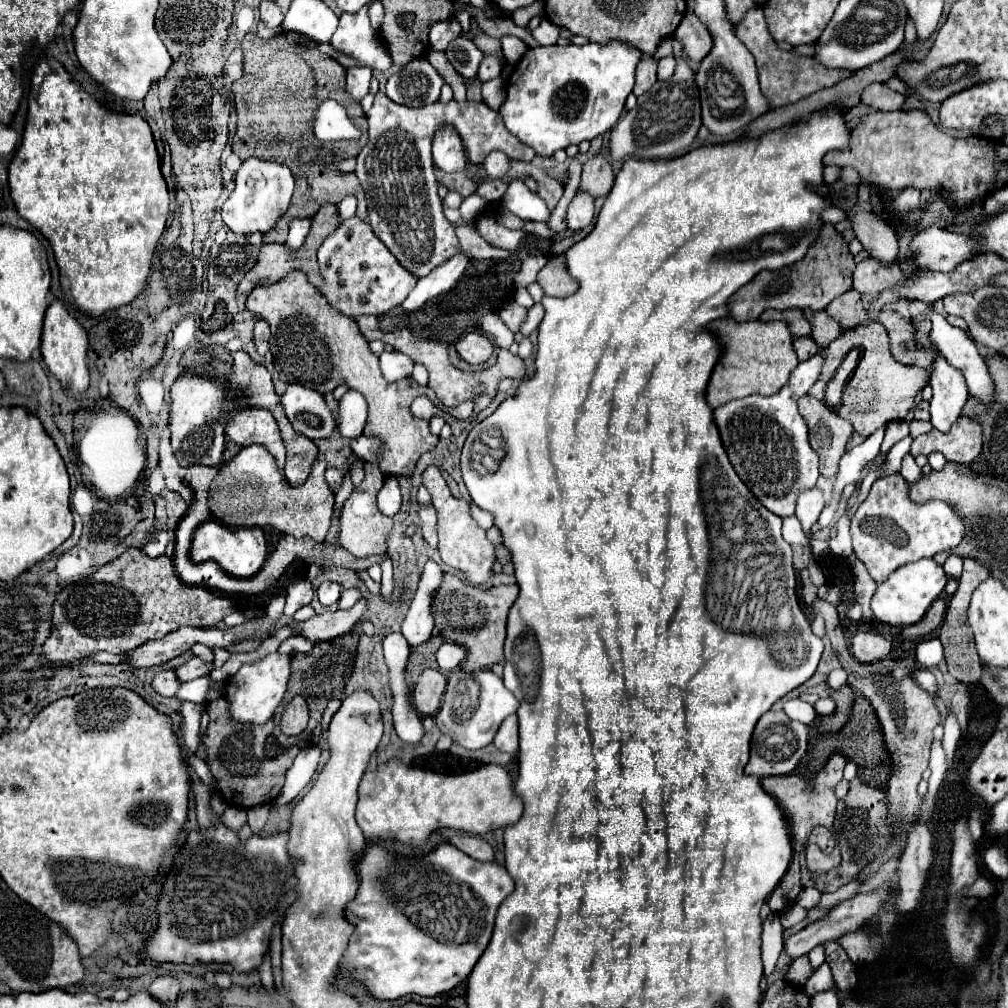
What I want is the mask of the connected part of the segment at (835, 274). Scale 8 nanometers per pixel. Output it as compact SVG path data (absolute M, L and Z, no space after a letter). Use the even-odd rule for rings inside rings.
M823 223L817 239L813 241L813 245L809 247L809 251L801 261L791 263L791 267L781 267L777 271L759 271L755 279L751 279L745 287L735 291L727 303L729 317L735 321L755 321L761 315L761 311L769 307L773 309L809 307L813 311L821 311L835 297L843 295L853 287L853 271L855 271L855 261L853 261L853 255L849 253L845 239L831 223ZM815 285L821 285L823 289L821 297L813 295Z

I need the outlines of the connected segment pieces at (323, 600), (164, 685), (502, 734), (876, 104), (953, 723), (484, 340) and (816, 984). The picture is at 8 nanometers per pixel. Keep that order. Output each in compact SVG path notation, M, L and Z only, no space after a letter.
M323 581L317 589L317 599L321 605L333 605L339 601L341 595L341 585L335 581Z
M159 671L153 681L151 681L151 687L163 695L163 697L175 697L177 689L179 689L179 679L175 677L173 671Z
M515 713L509 715L501 723L501 727L499 727L497 735L495 735L495 741L493 741L499 751L517 753L517 749L519 749L519 731L517 731L517 727L519 727L519 723L517 723L517 715Z
M873 83L863 91L861 103L877 111L897 111L903 105L903 95L897 91L891 91L885 83Z
M949 709L949 711L947 711L947 715L945 715L943 727L945 727L943 747L945 747L945 753L947 753L947 765L951 767L951 763L953 763L953 755L955 755L955 749L957 749L959 737L961 737L961 729L959 729L957 717L955 717L955 713L953 713L951 709Z
M481 331L467 333L463 335L457 345L455 345L459 357L467 361L469 365L483 365L491 355L493 355L494 346L489 337Z
M823 963L823 965L811 975L811 979L807 981L807 985L805 985L805 993L813 997L815 993L829 991L829 989L835 989L835 983L833 983L833 975L831 975L829 965Z

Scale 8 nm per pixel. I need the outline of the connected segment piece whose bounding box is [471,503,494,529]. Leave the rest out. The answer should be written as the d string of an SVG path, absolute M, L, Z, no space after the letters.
M471 503L471 513L473 513L473 517L481 523L481 527L489 529L489 527L494 525L493 515L483 509L479 509L479 507L477 507L477 505L473 505L473 503Z

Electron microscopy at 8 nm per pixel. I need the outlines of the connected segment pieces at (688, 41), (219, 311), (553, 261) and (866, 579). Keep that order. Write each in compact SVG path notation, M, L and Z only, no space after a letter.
M687 13L683 17L673 37L683 43L683 51L687 59L693 63L701 61L711 51L713 37L709 35L709 29L705 27L705 23L701 23L701 19L697 19L697 15L693 13Z
M217 301L213 315L211 315L207 321L201 323L201 329L203 329L205 333L213 333L213 331L217 331L217 329L227 327L227 325L231 323L231 319L233 319L233 317L225 311L225 303L223 303L223 301Z
M555 255L539 271L539 285L545 289L545 295L569 297L577 291L577 281L565 271L565 255Z
M857 561L853 568L853 574L855 576L855 599L861 605L861 609L863 609L863 621L871 623L871 621L875 621L873 611L870 607L873 593L875 593L875 581L867 575L865 565L861 561Z

